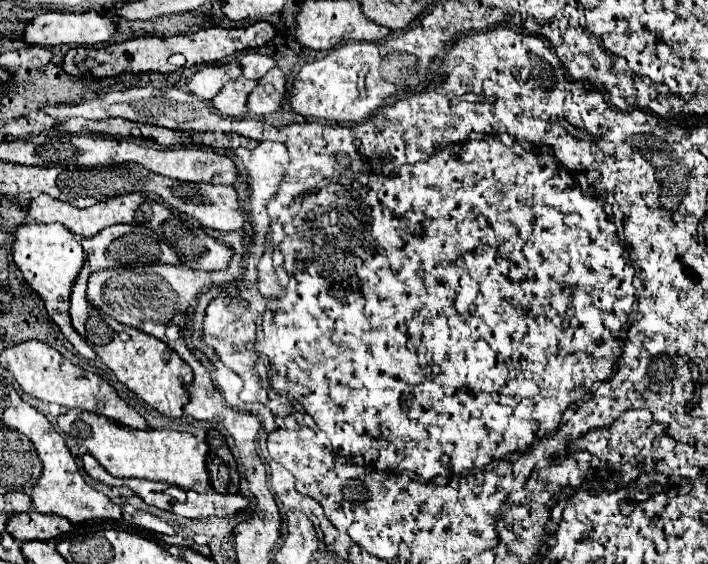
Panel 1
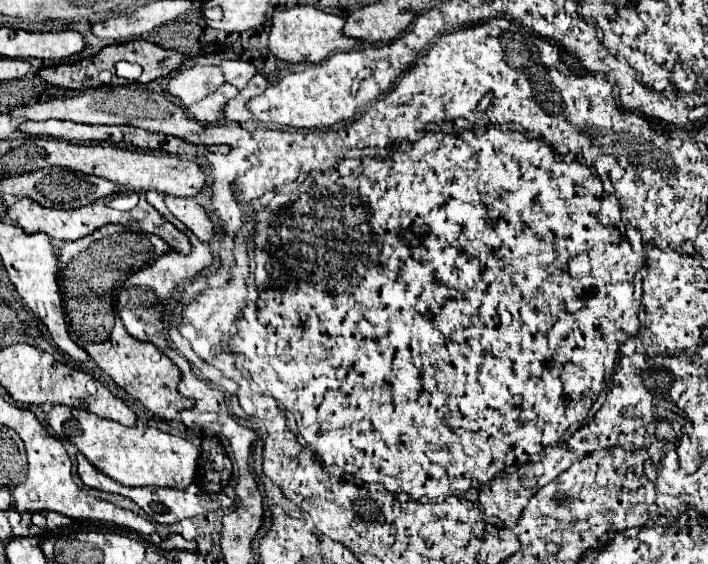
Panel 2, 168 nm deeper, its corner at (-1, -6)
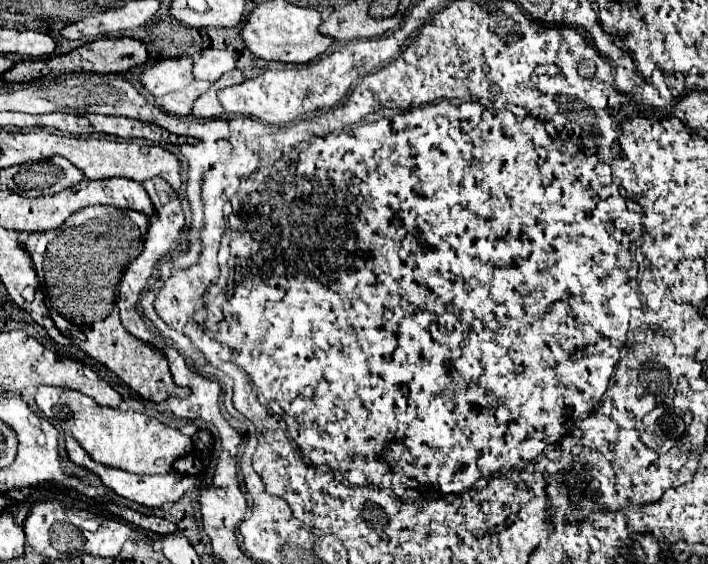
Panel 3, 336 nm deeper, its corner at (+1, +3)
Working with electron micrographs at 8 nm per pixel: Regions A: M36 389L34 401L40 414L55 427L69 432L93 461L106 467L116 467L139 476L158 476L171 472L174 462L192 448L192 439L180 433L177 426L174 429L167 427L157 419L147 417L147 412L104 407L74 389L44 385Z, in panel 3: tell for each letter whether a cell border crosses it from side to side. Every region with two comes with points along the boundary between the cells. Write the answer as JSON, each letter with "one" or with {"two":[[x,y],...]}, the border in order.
{"A":"one"}

